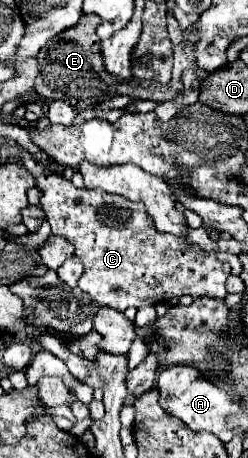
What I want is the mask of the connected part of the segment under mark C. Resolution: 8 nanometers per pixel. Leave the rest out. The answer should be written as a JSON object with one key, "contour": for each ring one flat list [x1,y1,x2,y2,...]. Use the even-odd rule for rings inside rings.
{"contour":[[26,151,22,153,22,161,26,161,26,165,32,165,32,173,36,177,36,183,42,189,40,205,46,211,52,233,64,237,66,241,70,241,74,245,74,249,76,249,74,255,84,265,84,275,78,281,78,287,82,291,86,291,96,303,108,305,108,307,112,307,116,311,124,311,126,307,136,307,138,309,138,307,144,307,144,305,152,305,158,299,168,301,174,293,160,293,162,297,154,297,158,291,164,291,160,287,164,279,170,279,170,281,176,283,176,289,174,289,176,293,180,291,180,295,192,295,192,299,224,297,226,295,224,283,226,283,226,277,230,275,230,265,220,263,216,259,216,255,202,253,202,249,194,249,194,245,184,243,176,235,156,231,154,223,150,221,150,217,148,217,146,209,142,209,142,205,134,205,132,201,126,201,124,197,108,195,108,193,102,193,98,189,96,191,78,189,70,181,66,181,62,175,48,173,40,165,28,163,28,161,32,161,32,157]]}

